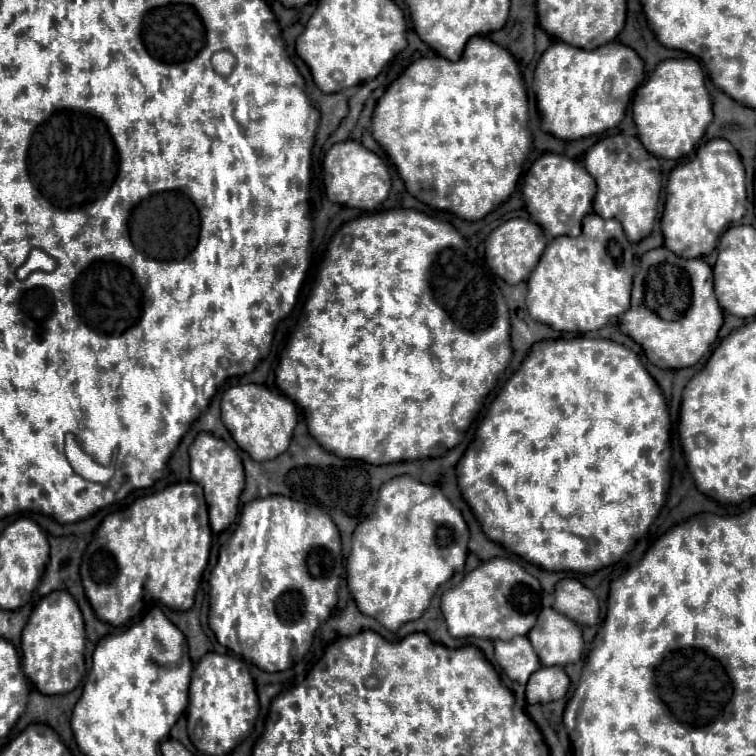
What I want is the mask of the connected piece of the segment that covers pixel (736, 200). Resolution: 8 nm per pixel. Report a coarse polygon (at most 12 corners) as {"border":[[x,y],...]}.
{"border":[[725,139],[671,171],[665,247],[713,253],[745,215],[745,169]]}

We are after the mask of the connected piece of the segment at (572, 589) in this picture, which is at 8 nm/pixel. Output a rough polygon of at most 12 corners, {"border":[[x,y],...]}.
{"border":[[579,579],[555,585],[555,609],[595,625],[599,601]]}

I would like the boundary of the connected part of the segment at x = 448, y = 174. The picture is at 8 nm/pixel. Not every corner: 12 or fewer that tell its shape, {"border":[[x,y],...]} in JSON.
{"border":[[513,55],[421,57],[373,111],[407,191],[467,221],[528,169]]}

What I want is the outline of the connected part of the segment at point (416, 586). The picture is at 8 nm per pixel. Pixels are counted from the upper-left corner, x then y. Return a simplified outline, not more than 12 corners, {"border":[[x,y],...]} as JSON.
{"border":[[381,485],[351,535],[347,587],[389,631],[465,565],[439,487]]}

